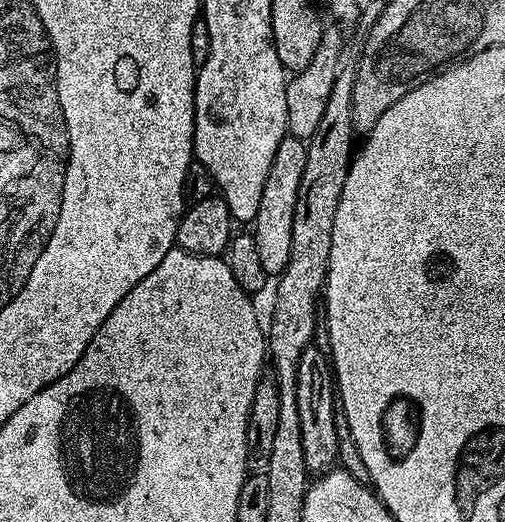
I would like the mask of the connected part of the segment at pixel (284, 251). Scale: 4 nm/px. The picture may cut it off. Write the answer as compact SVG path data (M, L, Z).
M286 136L271 160L271 172L267 172L267 184L263 184L263 197L259 200L259 212L251 223L255 248L259 248L259 260L266 276L280 276L291 260L291 228L295 225L295 200L299 200L299 180L303 180L303 168L307 168L306 143L300 138Z

